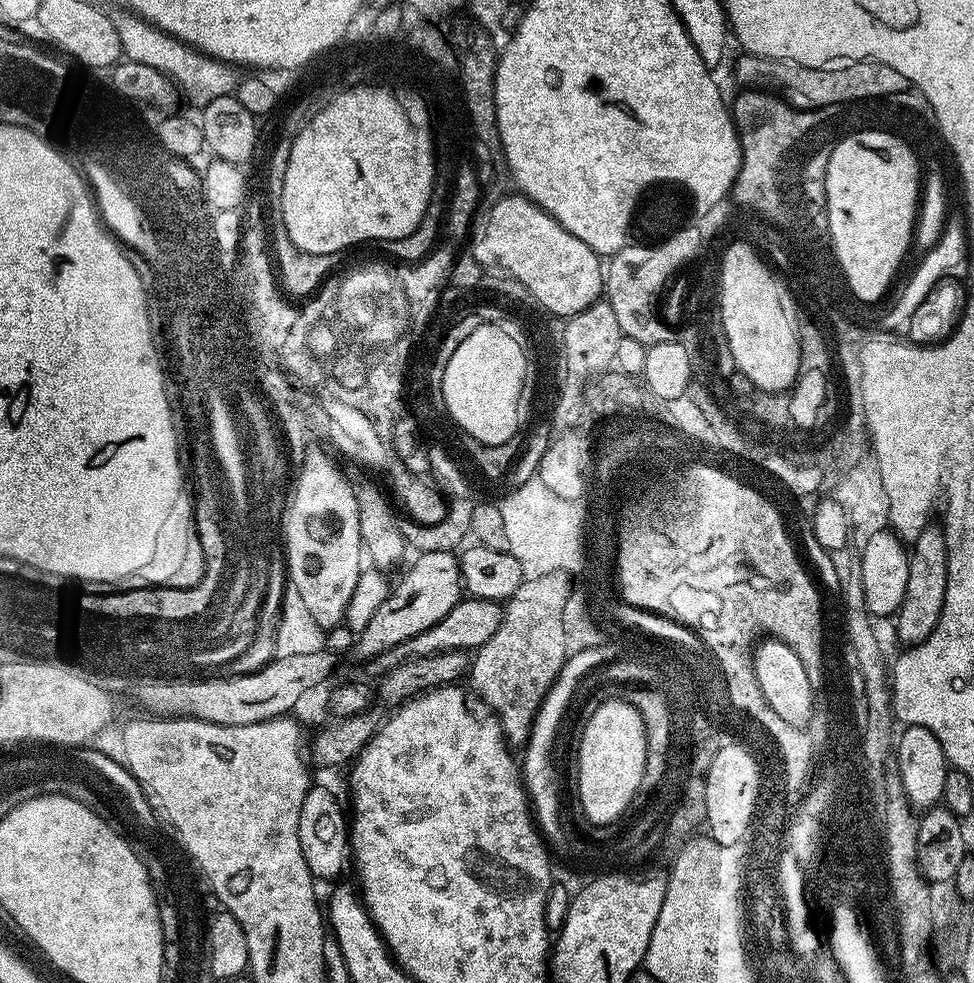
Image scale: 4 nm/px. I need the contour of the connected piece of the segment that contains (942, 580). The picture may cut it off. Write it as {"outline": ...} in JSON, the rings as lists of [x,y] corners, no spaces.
{"outline":[[[929,526],[922,530],[922,534],[914,538],[914,543],[910,548],[906,598],[902,598],[902,606],[896,611],[894,617],[896,636],[901,640],[901,645],[924,644],[930,638],[930,634],[934,634],[934,626],[938,626],[938,618],[942,618],[947,585],[948,551],[944,529],[940,526],[936,528]]]}

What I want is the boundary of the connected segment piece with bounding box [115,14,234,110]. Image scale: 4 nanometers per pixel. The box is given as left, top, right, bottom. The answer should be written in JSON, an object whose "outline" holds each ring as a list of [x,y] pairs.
{"outline":[[[120,14],[115,17],[118,35],[121,38],[121,50],[129,60],[152,66],[154,70],[163,72],[165,76],[171,76],[177,89],[192,104],[197,104],[197,109],[203,109],[214,98],[233,95],[234,79],[232,80],[233,65],[226,64],[222,60],[214,60],[211,56],[205,56],[202,52],[183,44],[181,40],[175,40],[167,36],[160,28],[141,20],[135,14]]]}

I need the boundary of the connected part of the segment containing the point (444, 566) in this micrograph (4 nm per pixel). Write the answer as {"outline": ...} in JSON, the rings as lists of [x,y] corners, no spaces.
{"outline":[[[422,552],[408,568],[408,573],[389,591],[388,596],[378,606],[374,618],[356,637],[354,656],[361,662],[373,660],[378,654],[399,644],[405,644],[414,634],[430,630],[434,622],[446,618],[450,610],[462,598],[460,561],[452,552]]]}

